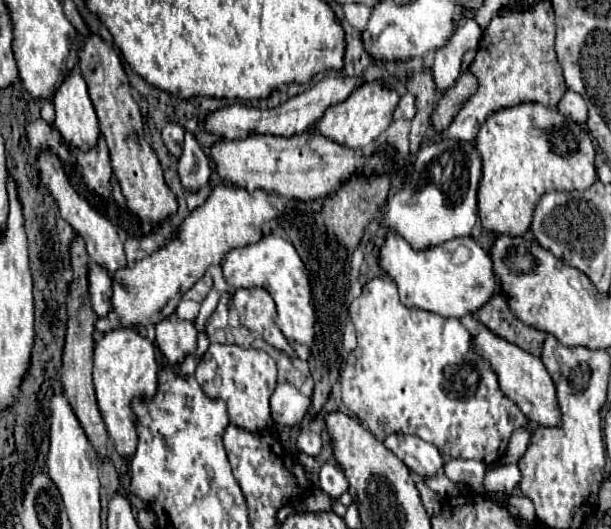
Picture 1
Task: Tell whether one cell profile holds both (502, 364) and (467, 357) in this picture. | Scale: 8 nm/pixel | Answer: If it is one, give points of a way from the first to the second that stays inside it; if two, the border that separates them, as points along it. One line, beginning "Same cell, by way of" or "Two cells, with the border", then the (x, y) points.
Two cells, with the border (473, 336), (472, 339), (474, 340), (476, 351), (490, 362), (492, 369), (496, 372), (502, 393), (518, 405), (520, 411), (528, 417), (531, 424)

